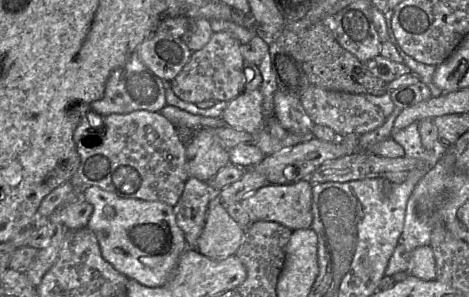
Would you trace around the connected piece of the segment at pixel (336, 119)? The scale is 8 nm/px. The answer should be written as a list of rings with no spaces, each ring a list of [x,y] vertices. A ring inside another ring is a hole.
[[[310,85],[299,100],[312,123],[330,128],[337,138],[350,135],[361,136],[378,128],[386,120],[378,106],[358,94],[329,91]]]

